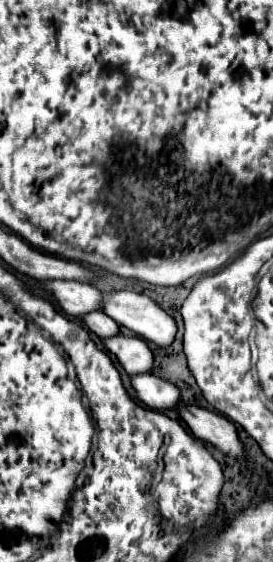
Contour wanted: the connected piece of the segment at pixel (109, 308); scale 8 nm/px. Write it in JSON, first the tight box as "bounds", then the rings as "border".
{"bounds":[103,291,175,347],"border":[[[135,291],[103,293],[103,311],[121,327],[135,331],[159,347],[169,347],[175,341],[175,319],[147,295]]]}

